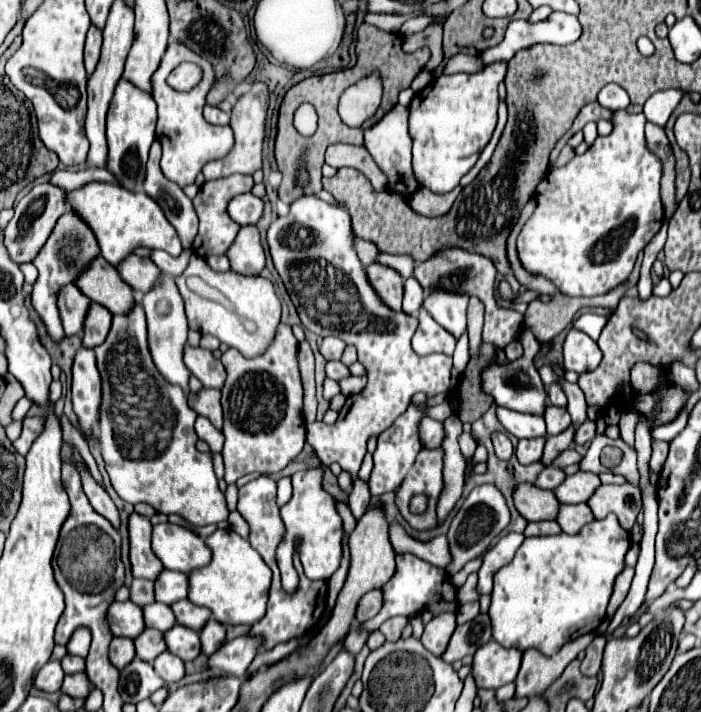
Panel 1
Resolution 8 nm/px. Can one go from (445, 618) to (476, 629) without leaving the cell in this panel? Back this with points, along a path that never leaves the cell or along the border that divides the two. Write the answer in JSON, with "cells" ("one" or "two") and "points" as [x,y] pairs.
{"cells":"two","points":[[442,658],[444,651],[448,648],[449,640],[452,638],[452,635],[456,630],[457,624]]}

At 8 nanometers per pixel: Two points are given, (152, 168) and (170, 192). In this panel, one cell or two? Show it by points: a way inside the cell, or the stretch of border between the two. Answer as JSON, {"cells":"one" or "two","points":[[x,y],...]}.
{"cells":"one","points":[[160,181]]}

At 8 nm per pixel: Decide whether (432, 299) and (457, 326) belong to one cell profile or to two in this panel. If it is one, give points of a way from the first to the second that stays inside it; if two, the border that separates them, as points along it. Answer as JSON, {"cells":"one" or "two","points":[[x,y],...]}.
{"cells":"one","points":[[446,321]]}

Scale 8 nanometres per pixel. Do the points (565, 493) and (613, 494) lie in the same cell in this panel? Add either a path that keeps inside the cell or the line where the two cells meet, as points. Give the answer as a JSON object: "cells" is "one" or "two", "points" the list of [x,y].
{"cells":"two","points":[[587,503],[588,499],[592,497],[592,495],[598,490],[598,487],[600,487],[601,484]]}

